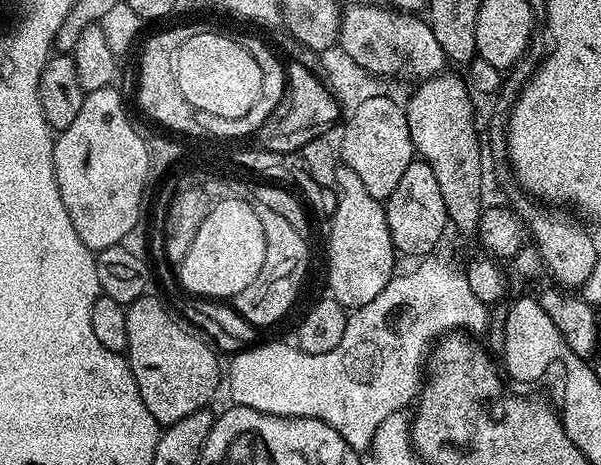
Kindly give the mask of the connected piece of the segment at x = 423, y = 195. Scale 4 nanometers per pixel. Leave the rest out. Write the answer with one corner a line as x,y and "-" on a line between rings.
416,158
404,170
396,190
384,201
388,230
395,249
406,256
423,258
433,253
439,247
442,235
448,229
448,219
445,212
443,195
440,194
439,183
433,174
432,166
421,158

